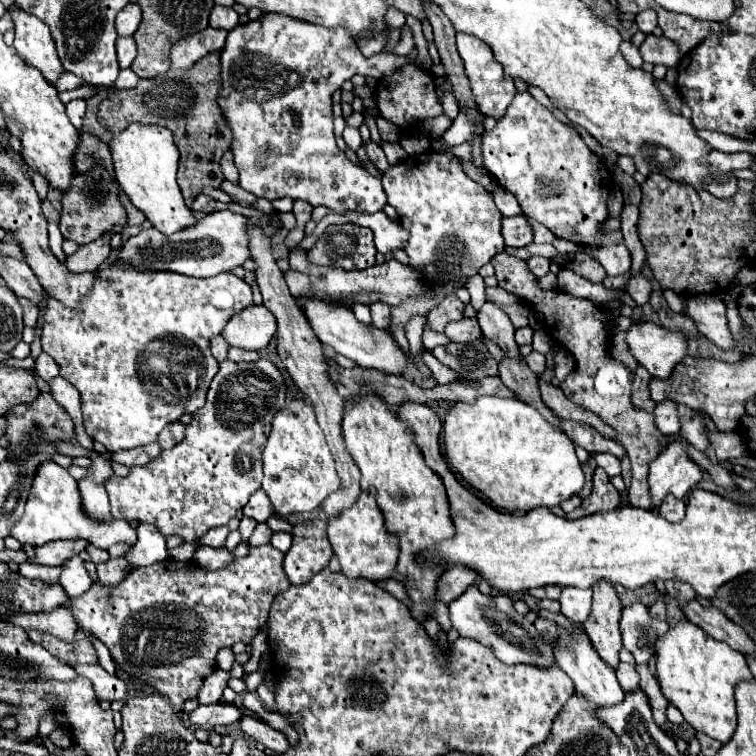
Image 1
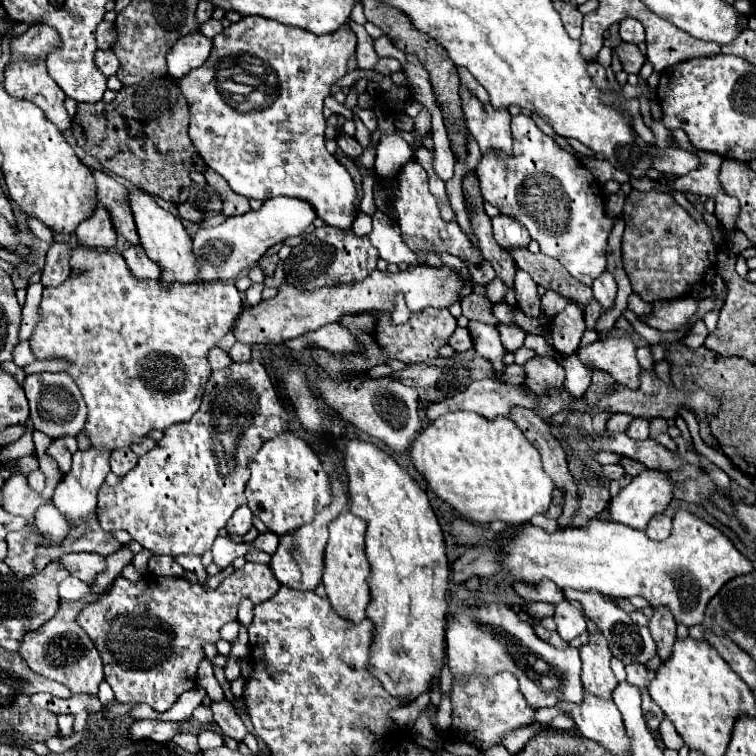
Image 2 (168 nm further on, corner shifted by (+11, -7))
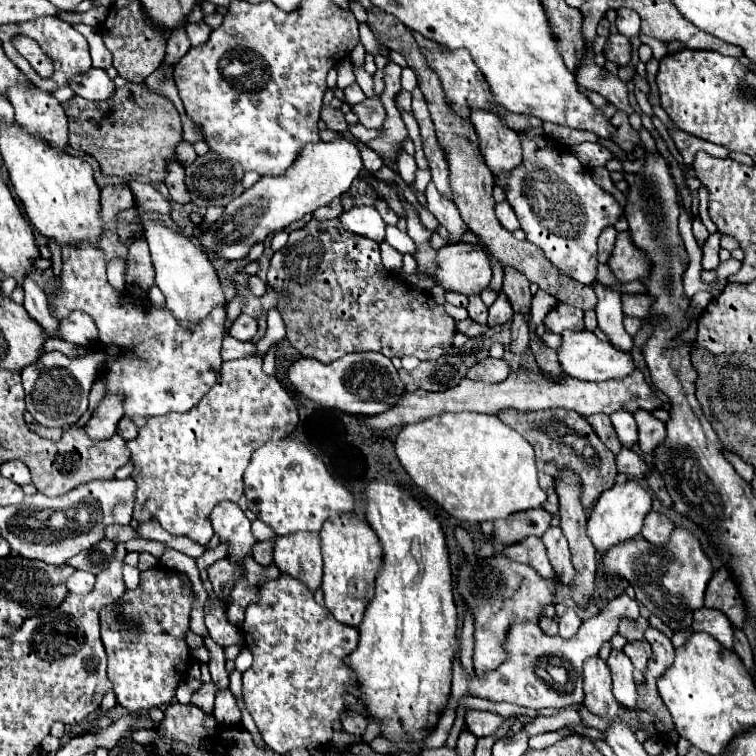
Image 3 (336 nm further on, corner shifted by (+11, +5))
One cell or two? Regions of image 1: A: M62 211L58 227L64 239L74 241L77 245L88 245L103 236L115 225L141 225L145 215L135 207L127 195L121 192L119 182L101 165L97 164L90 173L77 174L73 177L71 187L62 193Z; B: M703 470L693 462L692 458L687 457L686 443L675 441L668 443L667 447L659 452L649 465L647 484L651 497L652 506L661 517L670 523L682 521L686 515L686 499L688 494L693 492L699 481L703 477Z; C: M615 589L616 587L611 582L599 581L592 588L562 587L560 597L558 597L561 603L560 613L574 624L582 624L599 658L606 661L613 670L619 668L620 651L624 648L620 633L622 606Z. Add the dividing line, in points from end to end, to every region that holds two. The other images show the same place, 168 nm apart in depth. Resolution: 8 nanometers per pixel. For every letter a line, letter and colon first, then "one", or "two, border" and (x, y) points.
A: two, border (120, 190), (117, 193), (117, 198), (126, 212), (126, 223)
B: two, border (685, 500), (669, 494), (656, 509)
C: two, border (592, 588), (590, 611), (582, 624)

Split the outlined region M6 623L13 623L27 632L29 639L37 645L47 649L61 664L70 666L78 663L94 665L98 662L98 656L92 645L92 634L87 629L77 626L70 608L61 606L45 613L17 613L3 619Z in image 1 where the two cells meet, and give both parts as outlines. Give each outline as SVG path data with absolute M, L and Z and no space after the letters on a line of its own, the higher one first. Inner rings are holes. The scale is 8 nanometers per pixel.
M61 606L45 613L17 613L3 619L6 623L13 623L25 632L38 629L40 632L52 633L67 642L73 642L78 626L70 608Z
M78 627L73 642L64 641L60 637L52 636L52 633L40 632L38 629L30 629L27 635L33 643L47 649L61 664L94 665L98 662L96 650L92 645L92 634L82 627Z

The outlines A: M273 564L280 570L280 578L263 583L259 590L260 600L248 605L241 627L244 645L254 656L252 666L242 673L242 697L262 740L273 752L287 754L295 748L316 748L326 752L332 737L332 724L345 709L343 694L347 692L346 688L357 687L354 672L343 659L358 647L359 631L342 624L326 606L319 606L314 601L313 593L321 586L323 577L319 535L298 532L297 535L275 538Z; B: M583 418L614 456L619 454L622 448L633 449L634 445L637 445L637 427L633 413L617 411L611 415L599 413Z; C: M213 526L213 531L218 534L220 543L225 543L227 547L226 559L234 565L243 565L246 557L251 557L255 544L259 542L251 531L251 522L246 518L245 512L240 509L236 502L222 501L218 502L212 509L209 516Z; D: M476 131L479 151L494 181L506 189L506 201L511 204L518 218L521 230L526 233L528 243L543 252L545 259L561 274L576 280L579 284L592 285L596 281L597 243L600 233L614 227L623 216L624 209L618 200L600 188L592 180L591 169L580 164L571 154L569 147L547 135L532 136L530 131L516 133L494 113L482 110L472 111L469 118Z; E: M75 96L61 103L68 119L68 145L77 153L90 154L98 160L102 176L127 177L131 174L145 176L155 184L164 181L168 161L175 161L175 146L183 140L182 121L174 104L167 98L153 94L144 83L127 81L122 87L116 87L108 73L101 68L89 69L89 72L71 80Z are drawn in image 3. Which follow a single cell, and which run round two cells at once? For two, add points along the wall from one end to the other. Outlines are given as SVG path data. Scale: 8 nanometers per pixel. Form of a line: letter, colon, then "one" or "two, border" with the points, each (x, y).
A: two, border (281, 574), (291, 575), (313, 592)
B: two, border (609, 415), (616, 439), (622, 447)
C: one
D: two, border (519, 133), (522, 160), (510, 173), (504, 174), (495, 181)
E: two, border (117, 87), (108, 99), (89, 100), (80, 95), (75, 95)

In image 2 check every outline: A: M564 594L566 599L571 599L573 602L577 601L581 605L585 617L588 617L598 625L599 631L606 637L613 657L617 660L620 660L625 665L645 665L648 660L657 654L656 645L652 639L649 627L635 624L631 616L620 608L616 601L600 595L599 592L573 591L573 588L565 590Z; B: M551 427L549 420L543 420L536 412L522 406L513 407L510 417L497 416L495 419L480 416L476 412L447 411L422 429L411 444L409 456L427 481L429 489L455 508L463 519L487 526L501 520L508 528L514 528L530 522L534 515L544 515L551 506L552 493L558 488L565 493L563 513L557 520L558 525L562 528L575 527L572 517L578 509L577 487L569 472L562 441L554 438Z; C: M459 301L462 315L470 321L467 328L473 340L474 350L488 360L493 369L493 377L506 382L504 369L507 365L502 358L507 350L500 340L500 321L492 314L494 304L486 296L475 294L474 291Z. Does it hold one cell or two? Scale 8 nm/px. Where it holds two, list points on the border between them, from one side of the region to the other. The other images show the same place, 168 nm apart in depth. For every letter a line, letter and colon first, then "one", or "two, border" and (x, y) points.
A: one
B: two, border (509, 417), (537, 450), (542, 460), (543, 469), (557, 487)
C: two, border (470, 321), (476, 319), (497, 327)

